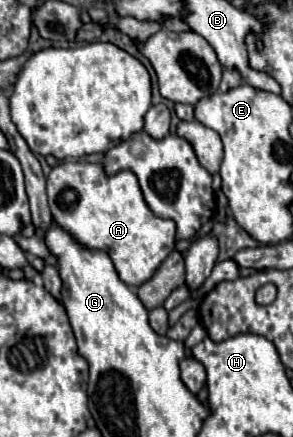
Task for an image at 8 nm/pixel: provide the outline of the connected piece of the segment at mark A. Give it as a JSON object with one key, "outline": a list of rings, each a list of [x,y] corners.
{"outline":[[[87,160],[61,162],[47,176],[47,196],[55,222],[61,228],[65,228],[85,248],[107,252],[115,264],[119,278],[129,286],[139,286],[147,282],[153,276],[153,272],[159,268],[159,264],[175,248],[175,222],[163,220],[149,210],[143,192],[139,188],[137,176],[131,170],[121,170],[113,176],[107,176],[103,164],[93,164]]]}

